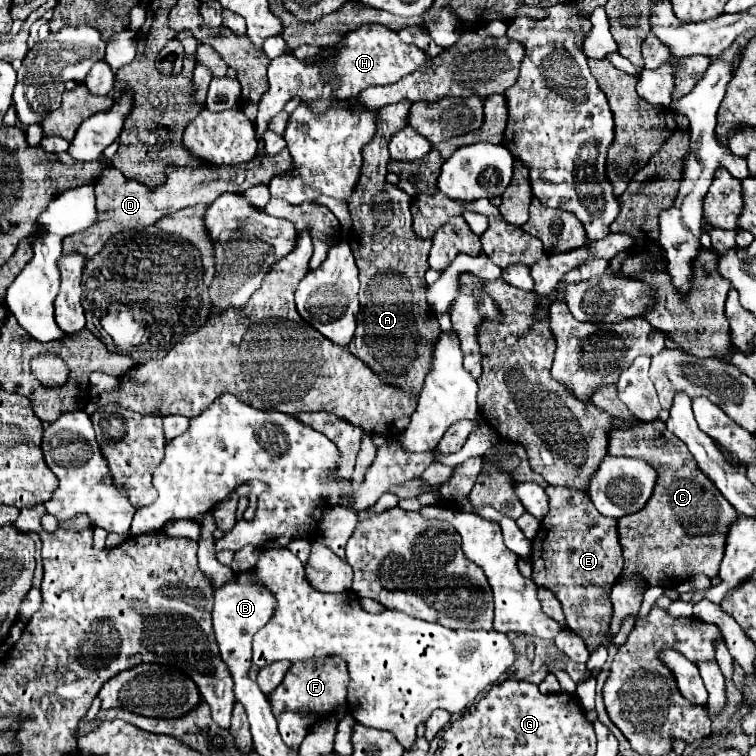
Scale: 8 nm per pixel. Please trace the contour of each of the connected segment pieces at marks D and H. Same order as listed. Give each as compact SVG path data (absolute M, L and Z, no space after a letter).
M283 148L277 156L255 156L251 162L245 162L237 168L209 168L209 166L191 168L191 166L169 164L165 166L165 182L151 188L139 180L125 178L117 168L109 166L95 184L97 206L105 214L101 214L101 220L97 220L97 224L93 224L91 228L67 236L63 240L63 252L81 252L93 258L123 228L147 228L155 224L159 218L173 214L181 208L195 206L199 202L207 204L209 200L215 200L217 192L245 192L255 184L261 182L267 184L269 178L275 174L289 174L293 168L295 168L293 158L287 148Z
M361 24L355 30L349 30L341 36L341 46L325 46L321 48L319 54L311 56L311 58L297 58L293 54L283 54L279 58L273 58L269 62L269 90L261 96L259 100L259 112L257 112L257 134L263 136L263 132L269 126L269 120L279 114L279 110L283 110L283 106L291 100L291 98L301 98L305 100L305 104L309 106L311 112L315 114L323 114L327 112L333 104L341 102L341 100L351 100L355 98L359 92L363 92L369 86L385 86L385 84L393 84L397 80L401 80L403 76L407 76L409 72L413 72L415 68L421 68L427 64L427 56L421 48L417 48L415 44L405 44L395 30L383 26L383 24Z

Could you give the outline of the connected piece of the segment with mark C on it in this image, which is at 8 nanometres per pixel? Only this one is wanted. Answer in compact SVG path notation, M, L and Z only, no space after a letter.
M663 420L653 422L641 422L633 424L629 428L613 428L609 430L609 456L627 456L627 458L643 458L649 466L657 472L657 482L653 488L653 496L635 514L629 514L625 518L617 520L617 532L619 532L619 544L625 558L625 576L641 574L645 580L649 580L649 586L677 586L683 580L687 580L693 574L705 574L709 578L719 574L721 556L725 550L725 532L729 530L729 520L737 516L737 510L717 492L715 484L697 468L691 452L685 448L685 444L673 436Z

